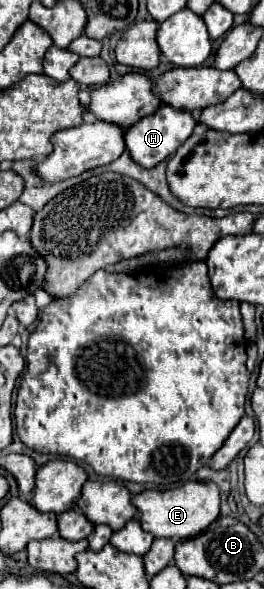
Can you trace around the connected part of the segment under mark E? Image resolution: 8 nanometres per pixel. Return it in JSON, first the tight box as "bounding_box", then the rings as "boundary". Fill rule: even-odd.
{"bounding_box":[132,480,220,540],"boundary":[[[188,480],[172,490],[144,490],[132,496],[132,504],[138,510],[138,518],[142,528],[154,538],[170,538],[170,540],[186,540],[196,538],[202,530],[206,530],[220,512],[220,492],[214,482],[196,482]]]}

